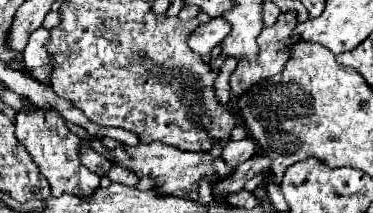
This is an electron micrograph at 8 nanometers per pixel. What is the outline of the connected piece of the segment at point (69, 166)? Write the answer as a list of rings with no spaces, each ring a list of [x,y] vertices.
[[[24,98],[28,104],[28,110],[20,110],[16,114],[16,138],[26,146],[34,162],[38,164],[40,172],[46,176],[52,188],[52,196],[60,194],[76,194],[76,196],[88,196],[98,184],[100,176],[90,172],[82,162],[80,162],[80,138],[66,126],[66,120],[62,114],[54,108],[40,108],[32,104],[30,100]]]

